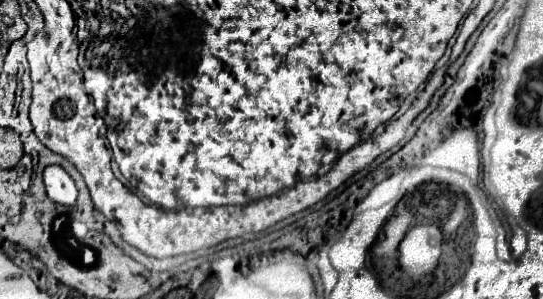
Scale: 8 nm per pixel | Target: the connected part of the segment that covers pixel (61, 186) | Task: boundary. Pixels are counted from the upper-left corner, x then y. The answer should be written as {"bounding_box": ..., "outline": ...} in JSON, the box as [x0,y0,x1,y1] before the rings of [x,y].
{"bounding_box":[43,164,77,204],"outline":[[[51,164],[43,172],[43,182],[47,188],[47,194],[51,200],[59,204],[75,204],[77,200],[77,188],[73,178],[57,164]]]}

